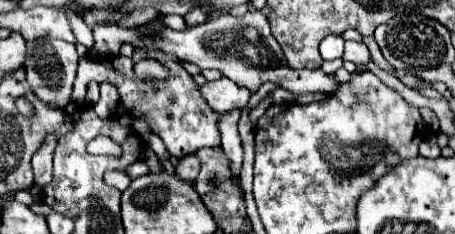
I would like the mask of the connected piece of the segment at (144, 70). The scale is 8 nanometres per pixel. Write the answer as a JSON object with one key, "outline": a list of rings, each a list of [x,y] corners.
{"outline":[[[144,58],[144,60],[140,60],[138,64],[134,64],[134,74],[140,78],[140,80],[146,80],[146,78],[150,78],[150,80],[160,80],[160,82],[164,82],[164,80],[168,80],[168,68],[164,66],[164,64],[160,64],[158,60],[150,60],[150,58]]]}

